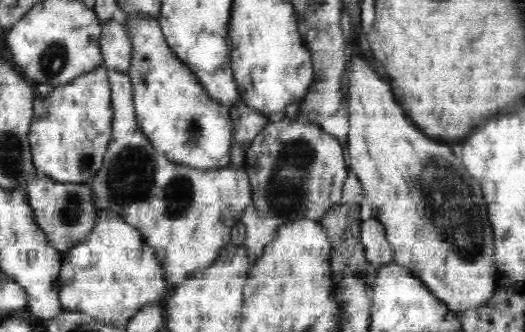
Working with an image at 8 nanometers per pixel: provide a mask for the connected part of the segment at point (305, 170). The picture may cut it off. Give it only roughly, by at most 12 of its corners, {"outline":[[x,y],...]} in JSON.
{"outline":[[267,121],[246,150],[252,263],[281,225],[321,220],[349,171],[333,134]]}

